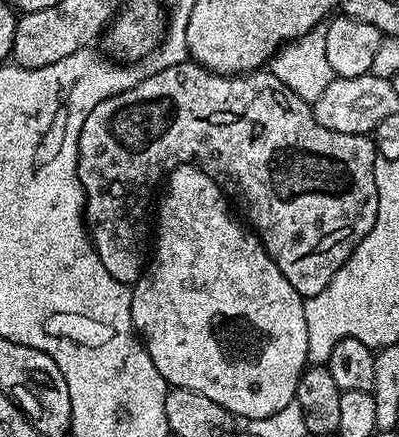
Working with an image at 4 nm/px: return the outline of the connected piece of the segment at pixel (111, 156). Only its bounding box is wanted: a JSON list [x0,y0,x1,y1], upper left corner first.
[77,60,379,300]

